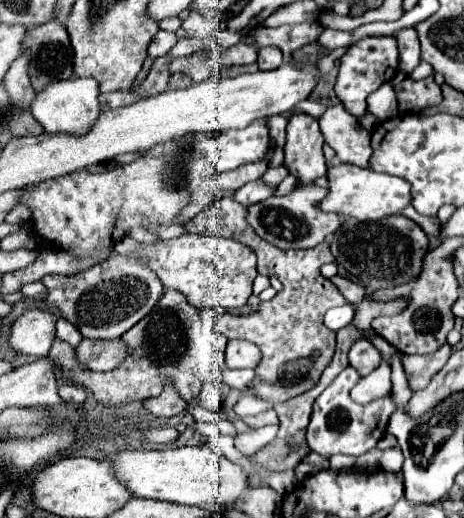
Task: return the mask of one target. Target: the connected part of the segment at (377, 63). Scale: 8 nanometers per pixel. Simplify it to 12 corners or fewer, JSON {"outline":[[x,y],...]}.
{"outline":[[368,37],[340,57],[336,95],[352,115],[398,71],[396,37]]}

